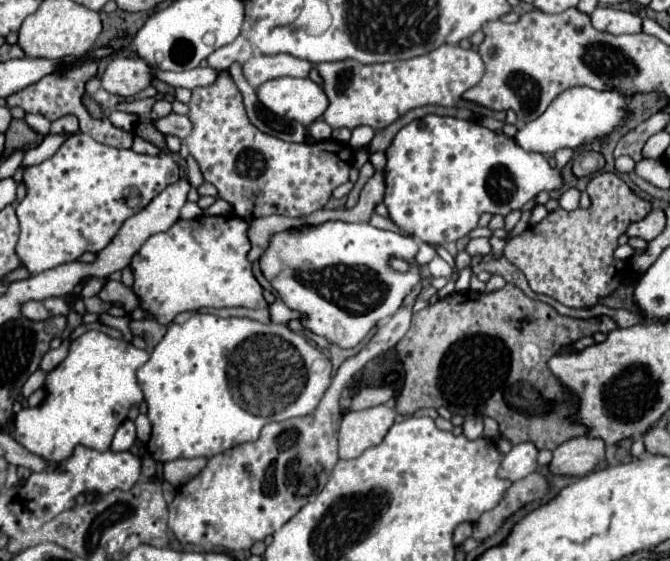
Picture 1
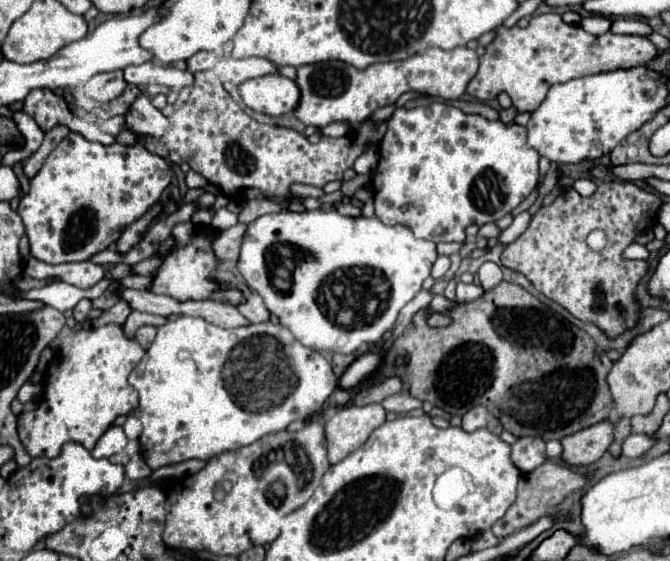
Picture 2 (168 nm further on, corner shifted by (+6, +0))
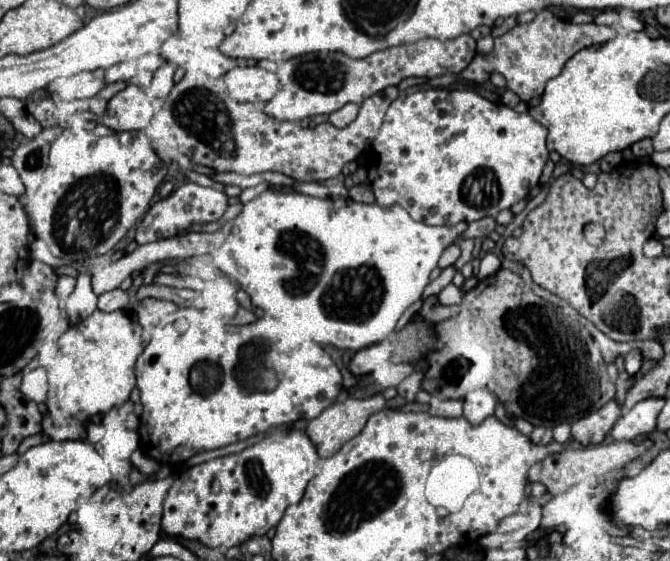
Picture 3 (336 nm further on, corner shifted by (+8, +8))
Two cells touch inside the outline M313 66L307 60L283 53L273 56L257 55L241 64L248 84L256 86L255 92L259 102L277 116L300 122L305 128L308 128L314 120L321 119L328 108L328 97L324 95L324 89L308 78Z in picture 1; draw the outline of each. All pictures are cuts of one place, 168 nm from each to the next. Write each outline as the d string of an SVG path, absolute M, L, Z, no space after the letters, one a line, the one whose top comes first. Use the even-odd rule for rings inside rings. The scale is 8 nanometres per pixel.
M276 54L273 56L254 56L252 60L241 64L242 72L250 86L260 87L268 80L280 77L306 78L309 76L313 64L307 60L294 58L290 54Z
M280 77L264 82L256 87L256 97L259 102L270 112L277 116L300 122L305 128L314 120L319 120L328 108L328 97L324 95L324 89L314 83L310 78Z

